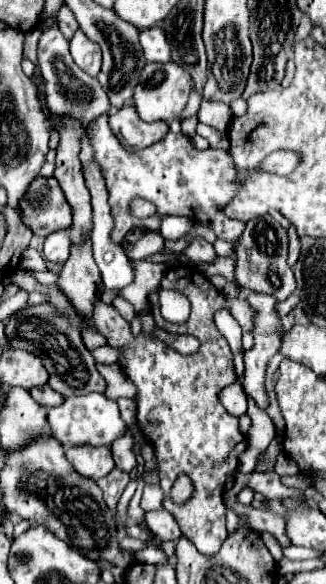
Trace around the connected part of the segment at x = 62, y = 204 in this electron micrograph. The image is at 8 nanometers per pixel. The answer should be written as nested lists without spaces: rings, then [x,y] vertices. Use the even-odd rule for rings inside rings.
[[[37,177],[21,201],[21,211],[23,223],[39,237],[71,227],[71,205],[65,201],[55,177]]]

